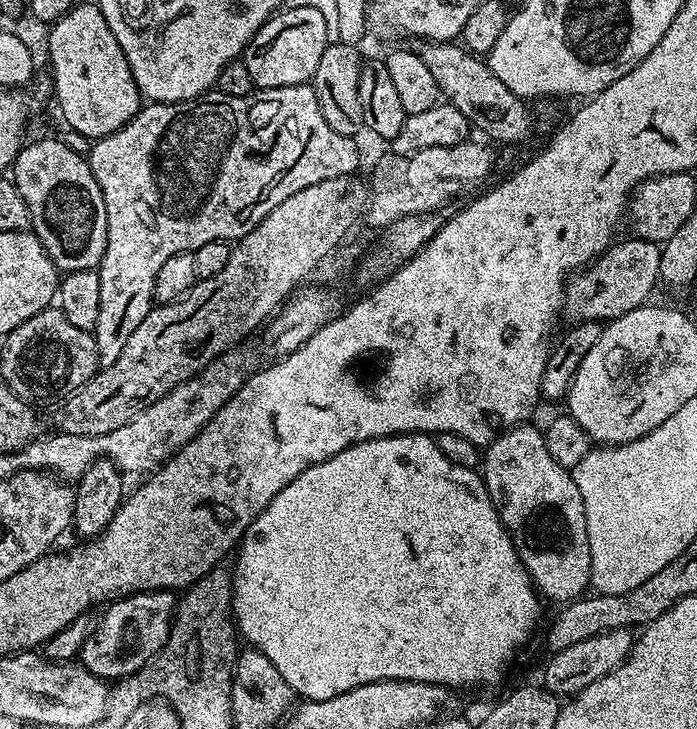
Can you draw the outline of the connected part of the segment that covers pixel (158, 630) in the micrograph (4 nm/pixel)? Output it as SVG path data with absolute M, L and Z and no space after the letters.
M168 590L133 592L130 596L111 601L103 609L105 612L93 626L92 633L85 638L78 656L79 663L105 682L123 680L134 674L149 664L167 642L177 603L177 597Z

